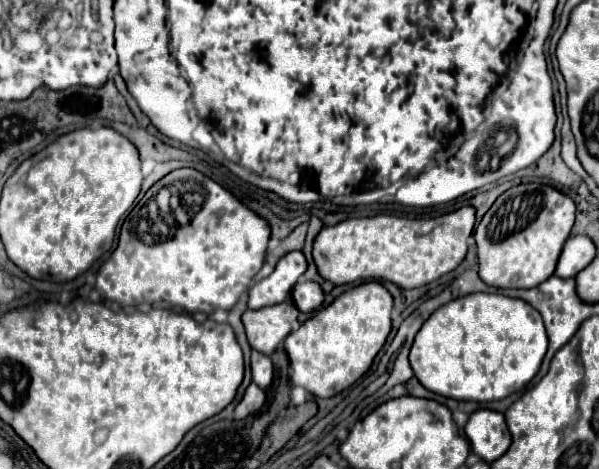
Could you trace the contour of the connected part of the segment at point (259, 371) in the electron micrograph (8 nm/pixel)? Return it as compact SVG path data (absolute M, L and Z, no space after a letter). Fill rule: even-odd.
M252 350L250 368L252 368L252 382L260 388L268 388L268 384L272 382L272 362L270 362L270 358Z

